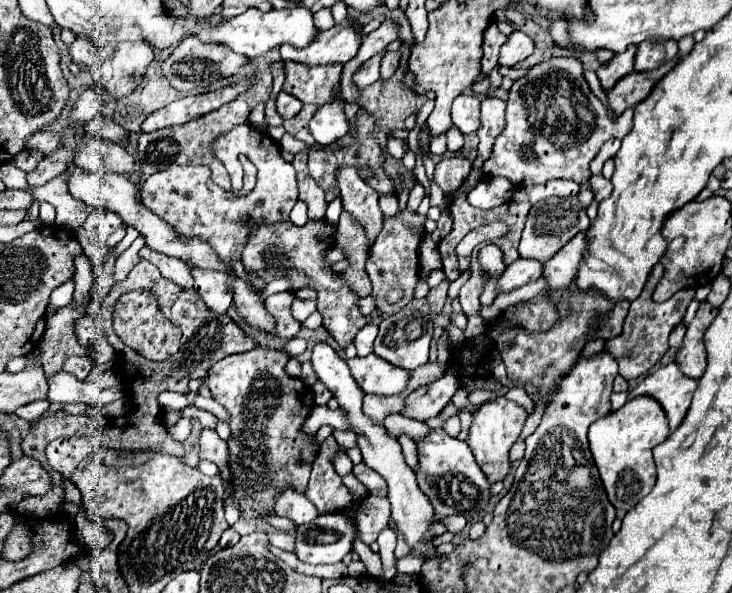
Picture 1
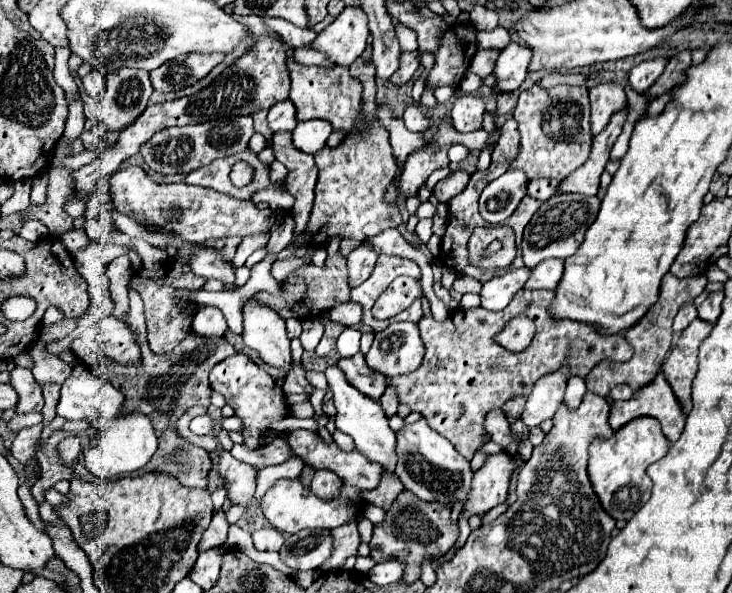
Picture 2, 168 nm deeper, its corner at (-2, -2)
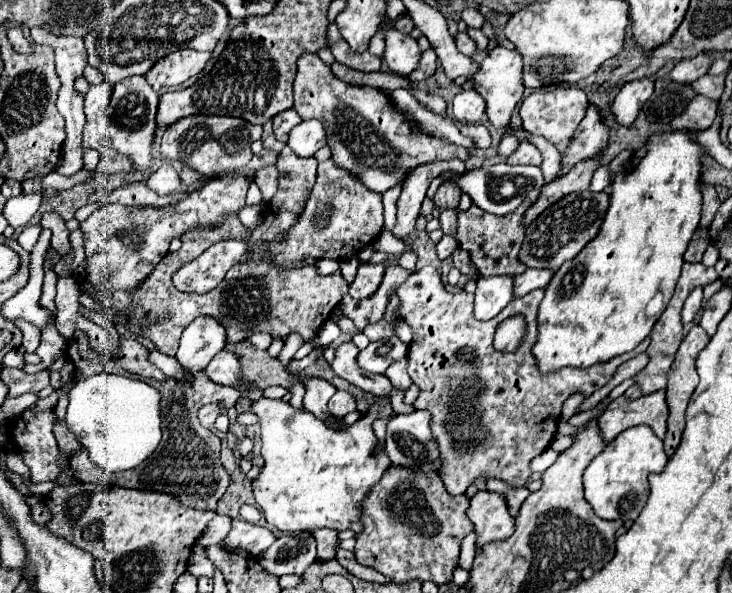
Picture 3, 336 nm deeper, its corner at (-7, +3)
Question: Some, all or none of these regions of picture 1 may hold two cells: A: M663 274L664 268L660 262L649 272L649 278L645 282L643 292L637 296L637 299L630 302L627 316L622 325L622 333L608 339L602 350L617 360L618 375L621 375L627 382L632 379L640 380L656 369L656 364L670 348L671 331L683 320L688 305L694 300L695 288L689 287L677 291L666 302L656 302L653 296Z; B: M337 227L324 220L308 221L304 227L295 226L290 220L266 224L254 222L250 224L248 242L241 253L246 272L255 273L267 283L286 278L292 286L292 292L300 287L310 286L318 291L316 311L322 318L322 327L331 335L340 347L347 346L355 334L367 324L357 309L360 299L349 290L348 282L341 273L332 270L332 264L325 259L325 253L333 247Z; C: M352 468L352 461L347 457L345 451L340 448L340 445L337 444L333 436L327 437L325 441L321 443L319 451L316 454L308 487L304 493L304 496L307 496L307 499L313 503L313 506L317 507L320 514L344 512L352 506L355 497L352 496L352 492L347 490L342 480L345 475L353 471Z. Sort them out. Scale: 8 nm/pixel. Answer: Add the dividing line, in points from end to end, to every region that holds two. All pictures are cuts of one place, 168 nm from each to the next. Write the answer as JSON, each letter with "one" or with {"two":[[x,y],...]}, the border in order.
{"A":"one","B":"one","C":{"two":[[340,448],[332,458],[332,467],[342,477]]}}

